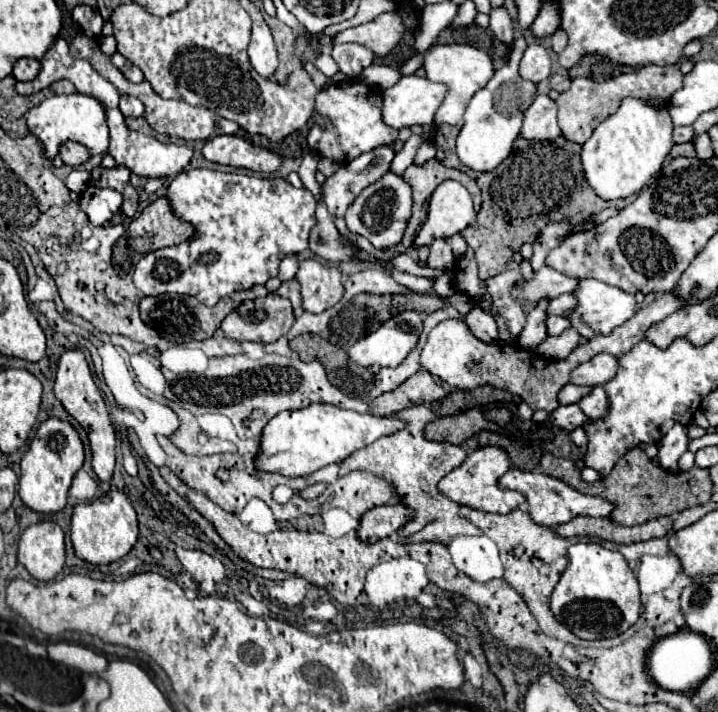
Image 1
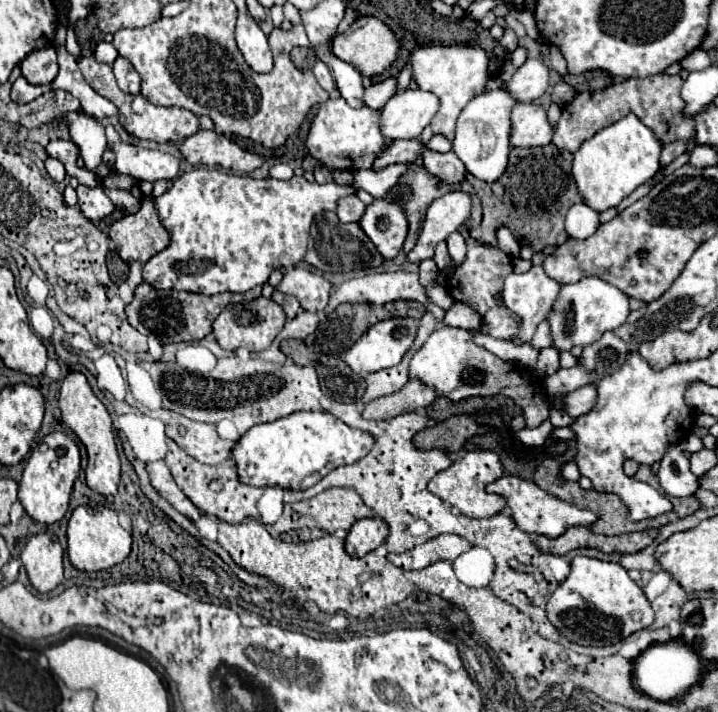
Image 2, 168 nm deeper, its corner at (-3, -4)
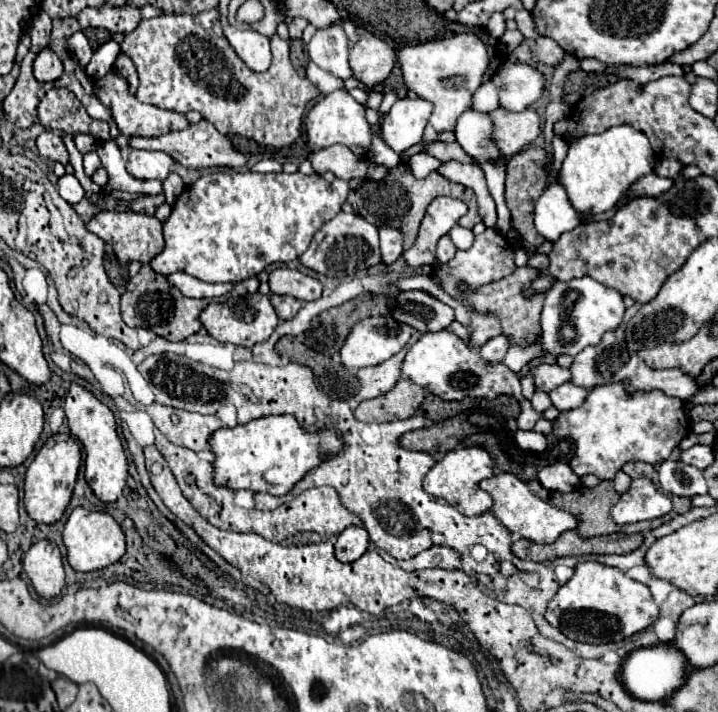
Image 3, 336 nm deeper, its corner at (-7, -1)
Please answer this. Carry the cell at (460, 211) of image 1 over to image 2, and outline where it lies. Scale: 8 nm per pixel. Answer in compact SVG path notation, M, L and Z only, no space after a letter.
M453 191L435 199L427 209L417 245L407 253L407 259L411 263L431 259L435 245L439 241L445 241L453 231L461 229L463 223L469 219L469 213L471 199L463 191Z

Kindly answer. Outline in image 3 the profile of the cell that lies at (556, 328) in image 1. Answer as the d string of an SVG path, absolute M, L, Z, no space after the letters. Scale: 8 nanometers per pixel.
M583 276L579 280L569 280L569 282L555 282L553 288L545 296L545 304L541 312L543 336L539 344L533 344L527 348L511 346L503 362L513 372L521 372L521 368L525 368L529 360L533 360L537 354L545 350L557 356L559 354L577 356L585 346L599 344L607 330L615 330L621 324L623 314L625 314L623 296L615 288L609 288L589 276Z

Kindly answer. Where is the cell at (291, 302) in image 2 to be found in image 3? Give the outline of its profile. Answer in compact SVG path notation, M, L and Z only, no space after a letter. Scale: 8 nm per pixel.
M269 294L269 300L271 300L271 304L275 306L277 316L279 316L281 320L289 320L289 318L293 318L293 316L299 312L299 308L303 306L303 302L297 300L297 298L293 298L293 296Z

